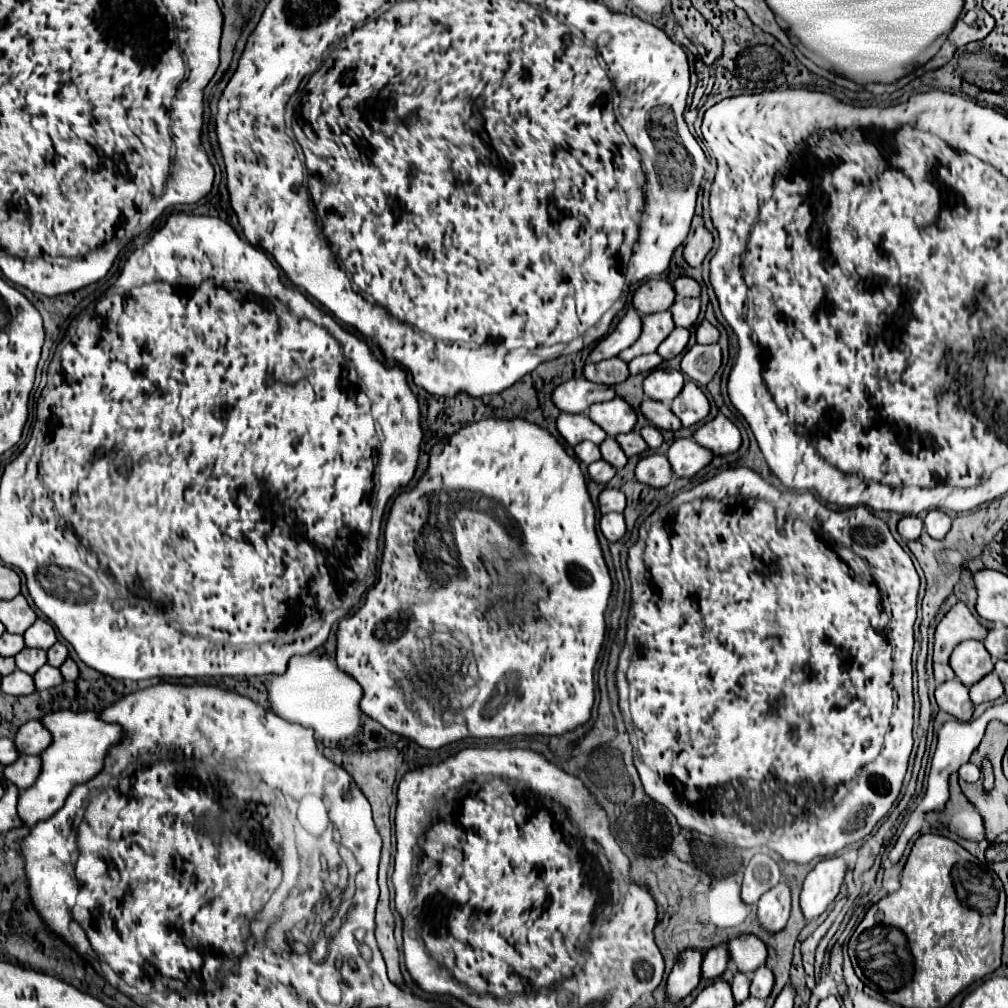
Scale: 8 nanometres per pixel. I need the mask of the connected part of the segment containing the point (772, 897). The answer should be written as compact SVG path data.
M780 883L772 887L768 893L764 893L758 901L758 919L764 929L768 931L780 931L790 915L792 907L792 893L788 889L788 883Z

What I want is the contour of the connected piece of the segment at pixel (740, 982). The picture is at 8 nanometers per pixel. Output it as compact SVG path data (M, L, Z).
M734 973L734 979L732 979L732 993L734 993L734 999L736 1003L744 1001L750 993L748 993L748 985L750 985L750 979L746 973Z

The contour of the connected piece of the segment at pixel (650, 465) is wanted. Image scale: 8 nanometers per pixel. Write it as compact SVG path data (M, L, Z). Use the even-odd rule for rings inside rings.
M654 453L640 459L640 463L636 465L636 479L656 489L666 487L672 481L672 467L668 465L666 455Z

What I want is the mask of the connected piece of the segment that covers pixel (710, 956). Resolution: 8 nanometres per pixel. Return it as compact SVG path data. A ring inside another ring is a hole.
M728 943L714 945L708 949L702 961L702 979L716 979L728 967Z

